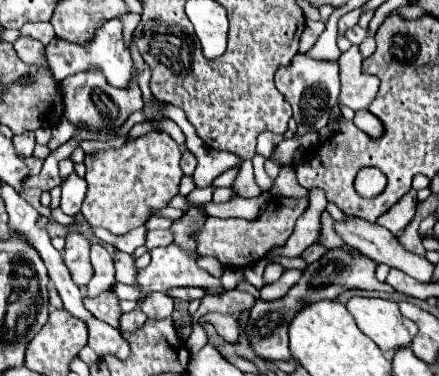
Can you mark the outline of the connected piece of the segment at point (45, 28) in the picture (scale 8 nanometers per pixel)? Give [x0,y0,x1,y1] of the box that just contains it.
[20,21,54,45]

